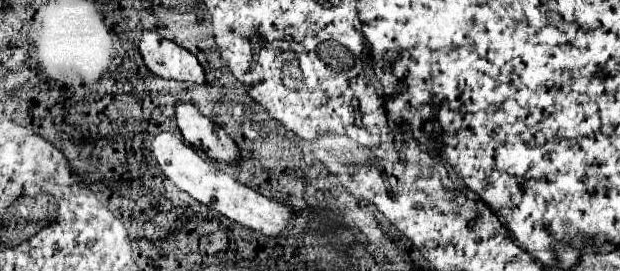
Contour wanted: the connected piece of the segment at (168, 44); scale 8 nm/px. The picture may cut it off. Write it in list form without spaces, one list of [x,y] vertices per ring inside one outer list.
[[[143,31],[141,43],[139,43],[141,55],[145,59],[145,65],[163,79],[175,79],[175,81],[187,81],[193,85],[205,85],[205,71],[197,57],[189,53],[187,49],[175,45],[173,41],[167,41],[159,37],[155,31]]]

